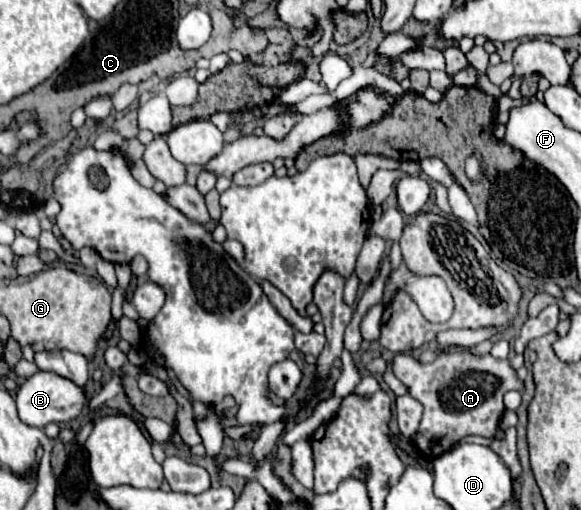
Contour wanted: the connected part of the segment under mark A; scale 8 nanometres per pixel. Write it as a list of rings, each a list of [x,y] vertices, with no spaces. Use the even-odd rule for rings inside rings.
[[[443,347],[439,349],[439,357],[429,365],[419,365],[419,361],[405,353],[399,353],[393,359],[393,373],[407,385],[409,395],[425,407],[415,447],[427,457],[437,457],[469,435],[493,439],[505,413],[503,395],[507,391],[525,391],[525,383],[517,377],[517,369],[513,369],[509,361],[499,361],[491,355],[475,357],[471,353],[443,353]]]

